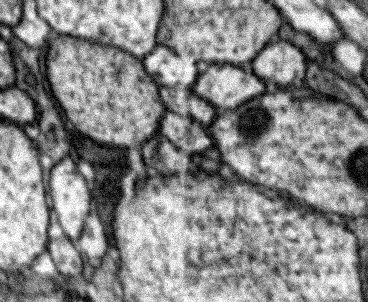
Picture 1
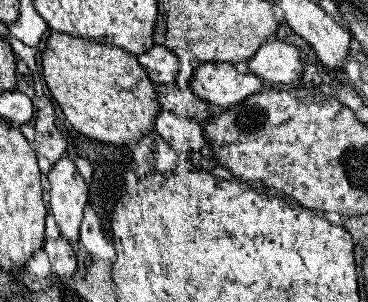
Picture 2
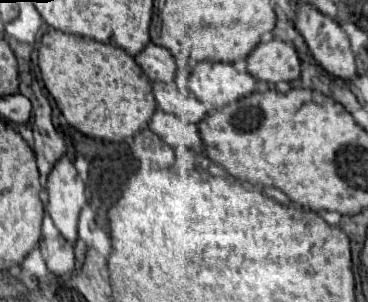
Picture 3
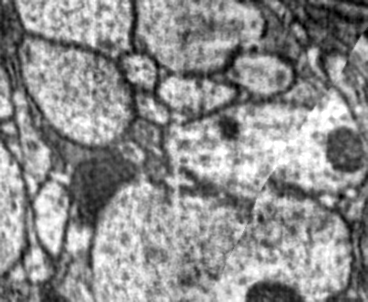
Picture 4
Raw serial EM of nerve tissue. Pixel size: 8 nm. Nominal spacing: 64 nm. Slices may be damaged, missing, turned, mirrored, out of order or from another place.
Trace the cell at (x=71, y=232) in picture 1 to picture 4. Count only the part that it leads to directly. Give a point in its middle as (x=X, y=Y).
(x=51, y=206)

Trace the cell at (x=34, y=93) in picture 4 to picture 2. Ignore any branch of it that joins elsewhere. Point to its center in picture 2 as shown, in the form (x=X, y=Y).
(x=104, y=92)

